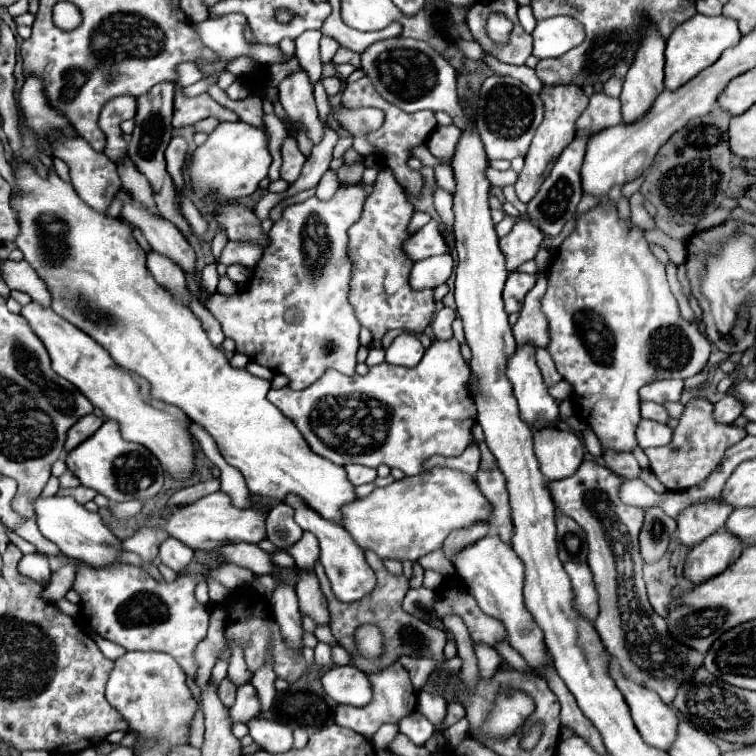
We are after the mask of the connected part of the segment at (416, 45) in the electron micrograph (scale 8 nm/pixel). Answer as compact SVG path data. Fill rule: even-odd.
M387 38L371 44L361 54L361 70L371 78L375 90L391 104L401 108L403 112L419 112L419 110L441 110L453 118L453 124L463 130L468 122L459 106L457 84L455 84L455 68L427 42L419 42L415 38Z

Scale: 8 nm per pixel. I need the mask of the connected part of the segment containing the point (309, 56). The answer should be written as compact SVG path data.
M307 30L303 32L299 38L295 38L297 50L295 56L301 64L301 68L309 74L311 84L317 84L321 80L321 58L319 58L319 40L321 40L321 32L319 30Z

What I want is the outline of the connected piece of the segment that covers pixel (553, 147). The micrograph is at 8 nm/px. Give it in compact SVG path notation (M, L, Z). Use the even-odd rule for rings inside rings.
M559 84L559 86L543 86L541 94L543 98L543 106L545 106L545 118L541 122L541 126L537 128L537 134L531 142L531 148L525 156L525 166L519 174L519 180L515 182L515 192L517 192L517 198L521 202L529 202L537 190L541 188L543 180L547 178L549 170L551 170L551 164L555 164L555 160L559 158L559 154L563 152L563 148L573 140L575 136L575 122L579 118L579 114L587 108L587 94L583 92L583 88L579 86L571 86L571 84Z

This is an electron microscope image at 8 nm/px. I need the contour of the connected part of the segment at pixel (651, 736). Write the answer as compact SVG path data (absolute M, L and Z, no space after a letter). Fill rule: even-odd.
M611 658L611 676L615 678L619 690L625 696L625 702L631 708L631 716L641 738L649 746L667 752L671 742L675 742L677 738L679 724L679 718L673 712L673 708L661 702L661 698L655 692L649 692L647 688L623 678L615 658Z

